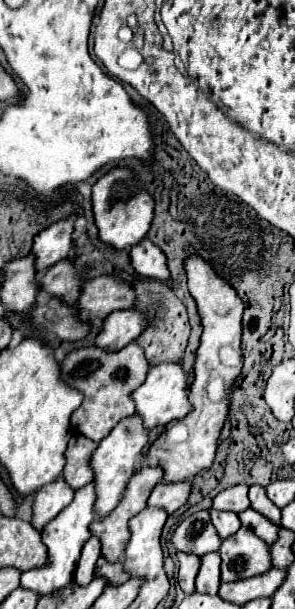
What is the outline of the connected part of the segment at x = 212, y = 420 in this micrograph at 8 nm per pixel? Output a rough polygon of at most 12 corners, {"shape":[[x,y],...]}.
{"shape":[[194,249],[204,333],[184,419],[146,453],[164,483],[210,469],[244,363],[244,305]]}

